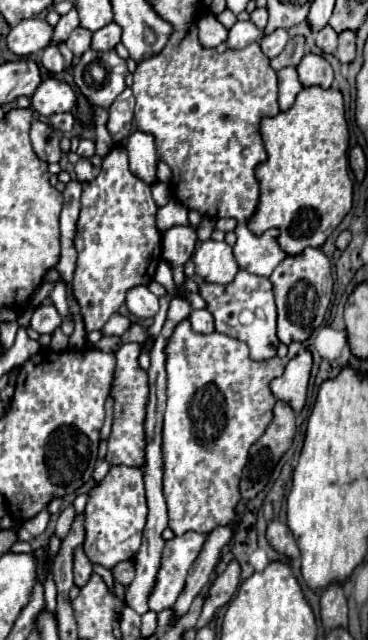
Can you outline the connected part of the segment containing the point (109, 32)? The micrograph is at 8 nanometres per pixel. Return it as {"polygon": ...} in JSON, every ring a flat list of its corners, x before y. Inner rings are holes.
{"polygon":[[116,22,100,28,100,32,96,32,92,36,92,50,96,52,108,52,108,50,114,50,116,44,120,42,120,26]]}

